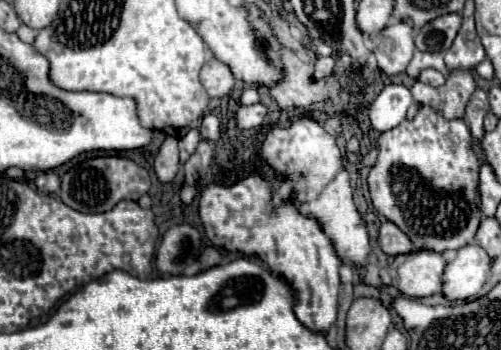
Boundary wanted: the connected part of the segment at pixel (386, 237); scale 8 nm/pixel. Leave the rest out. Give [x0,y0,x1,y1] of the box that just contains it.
[379,222,413,256]

